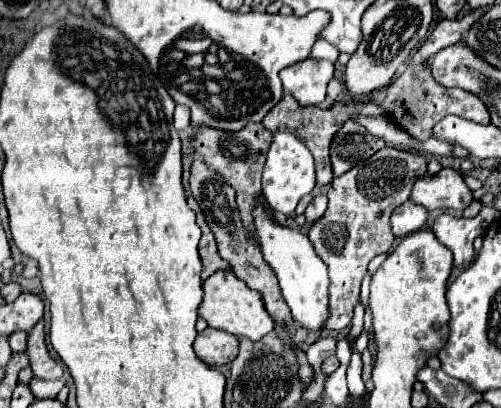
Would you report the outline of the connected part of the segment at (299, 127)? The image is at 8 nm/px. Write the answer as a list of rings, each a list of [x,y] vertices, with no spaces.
[[[285,93],[283,99],[265,115],[263,125],[267,131],[275,133],[295,133],[295,137],[299,137],[309,151],[315,157],[315,171],[317,171],[317,185],[329,185],[333,181],[333,169],[331,169],[331,157],[329,157],[329,147],[331,141],[335,137],[335,133],[343,127],[345,121],[349,121],[353,115],[365,115],[365,117],[387,117],[387,113],[383,113],[383,109],[379,109],[377,103],[355,103],[355,105],[341,105],[337,103],[333,109],[325,109],[325,107],[303,107],[301,103],[295,101],[293,95]]]

